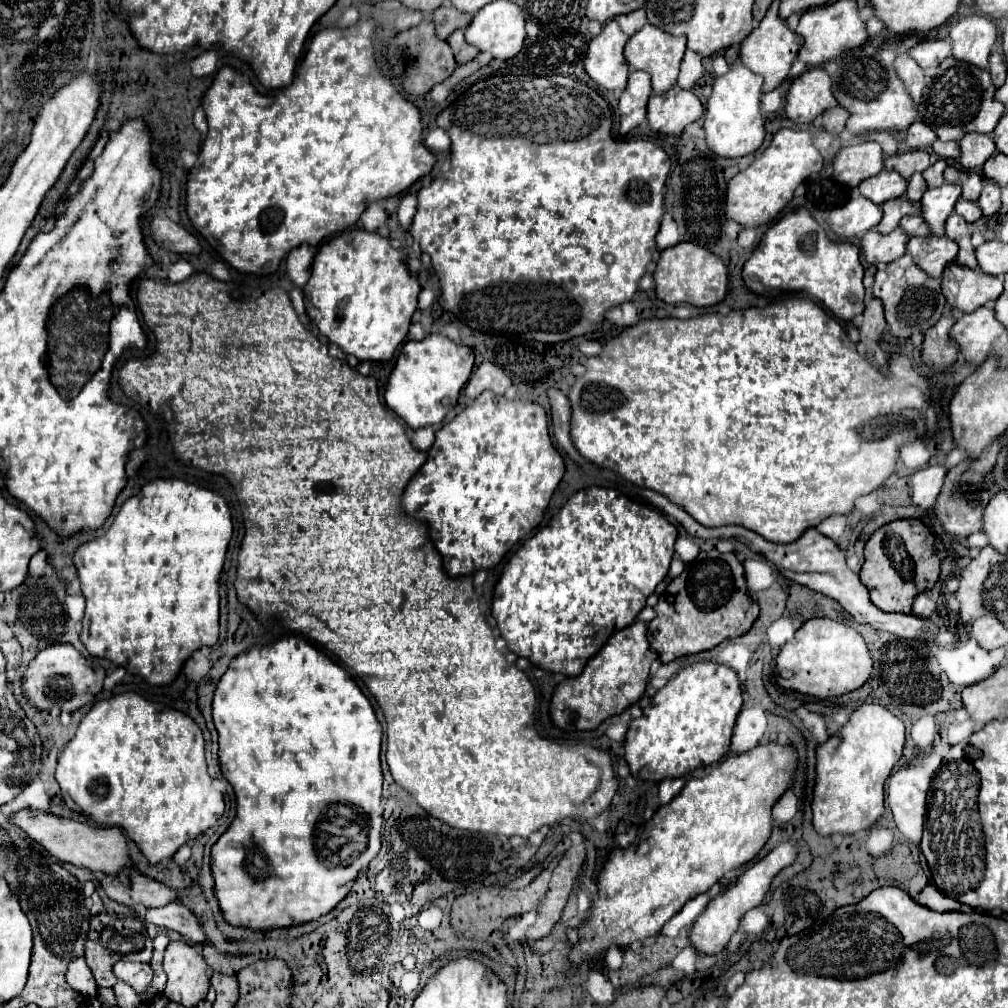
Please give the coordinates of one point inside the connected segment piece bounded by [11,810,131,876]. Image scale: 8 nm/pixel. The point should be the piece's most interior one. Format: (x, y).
(105, 850)

